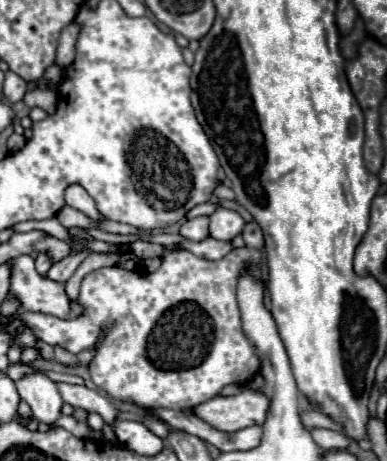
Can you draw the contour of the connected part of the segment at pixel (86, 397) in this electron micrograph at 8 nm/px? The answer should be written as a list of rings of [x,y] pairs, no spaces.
[[[58,382],[58,390],[62,394],[62,400],[68,402],[70,406],[74,408],[78,406],[88,412],[98,412],[108,424],[114,424],[118,410],[104,394],[90,390],[86,386],[76,386],[76,384],[66,384],[66,382]]]

